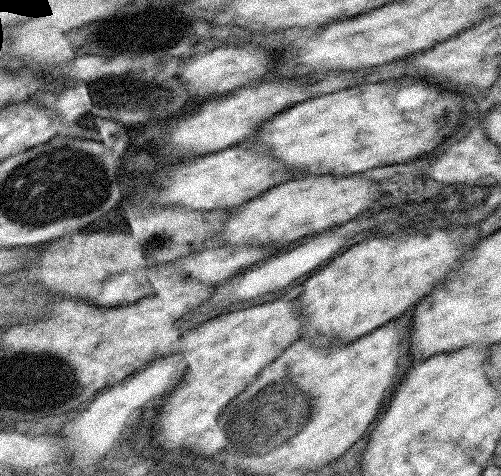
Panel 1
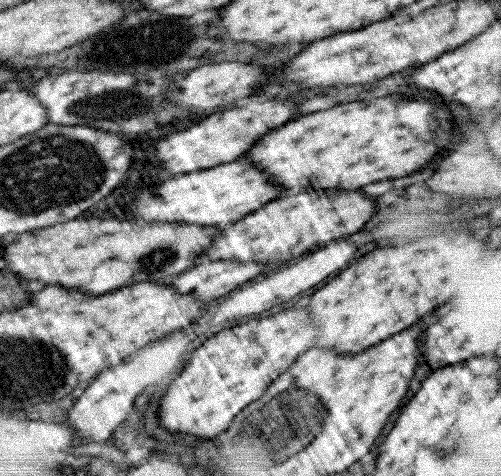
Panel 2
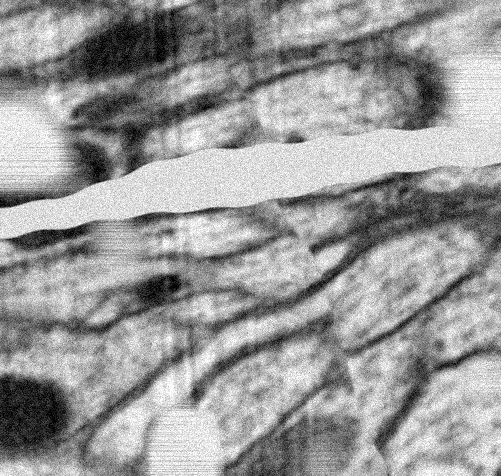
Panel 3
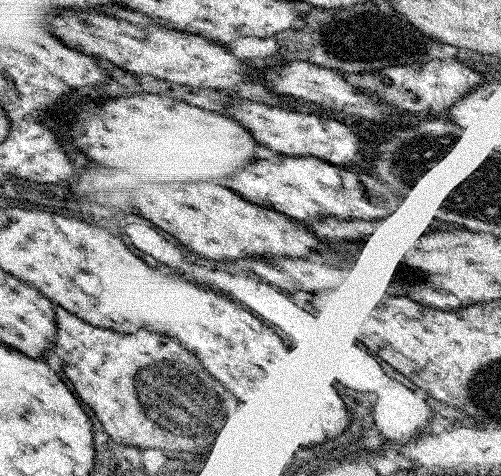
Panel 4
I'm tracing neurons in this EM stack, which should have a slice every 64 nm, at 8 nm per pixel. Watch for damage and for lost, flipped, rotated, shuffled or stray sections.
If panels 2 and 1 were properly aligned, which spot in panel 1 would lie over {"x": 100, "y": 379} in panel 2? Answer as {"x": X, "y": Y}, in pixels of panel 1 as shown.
{"x": 106, "y": 392}

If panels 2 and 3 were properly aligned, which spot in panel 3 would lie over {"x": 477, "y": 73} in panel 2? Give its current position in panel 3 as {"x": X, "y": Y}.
{"x": 468, "y": 36}

